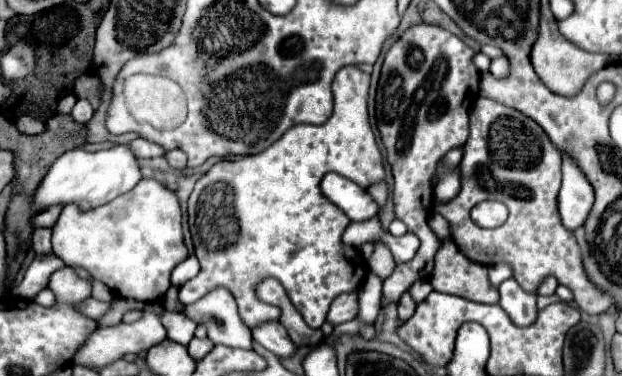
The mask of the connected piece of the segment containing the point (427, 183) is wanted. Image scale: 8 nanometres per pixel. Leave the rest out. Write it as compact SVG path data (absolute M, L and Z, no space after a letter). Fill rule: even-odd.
M415 24L407 28L385 56L377 88L377 126L395 178L395 214L421 240L415 258L407 264L397 264L393 274L383 282L383 298L391 302L397 302L413 282L431 278L433 258L441 246L439 238L427 226L433 206L431 178L437 162L451 148L467 142L469 108L471 100L477 98L481 78L473 56L475 52L461 38L437 24Z

